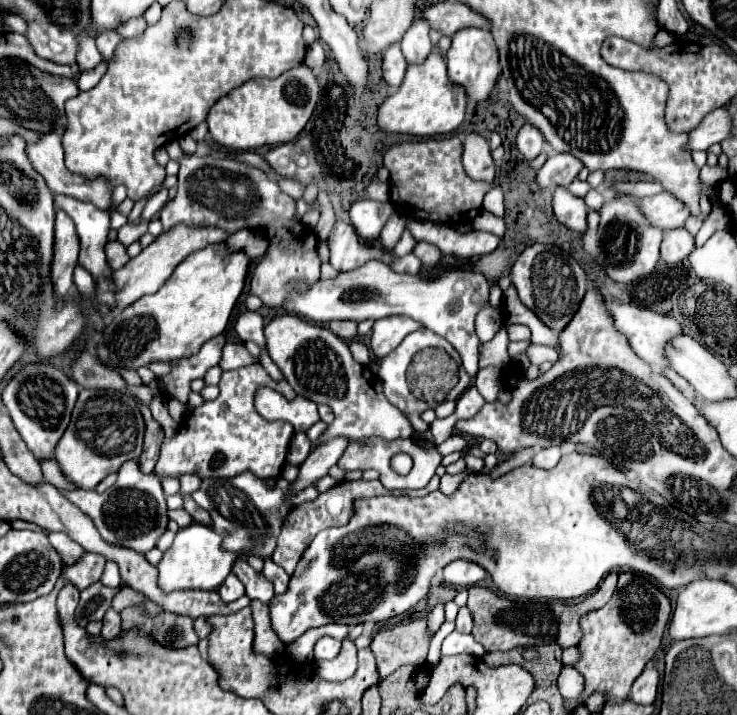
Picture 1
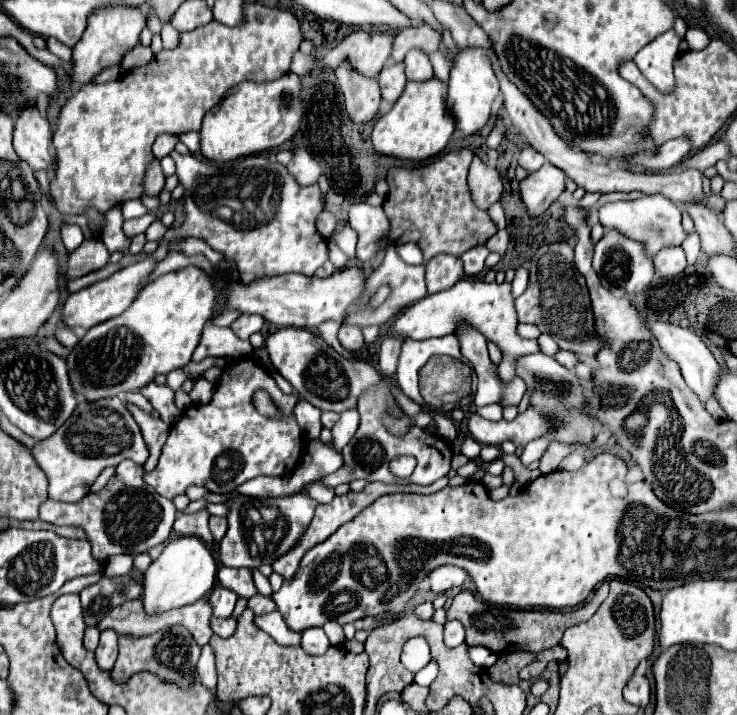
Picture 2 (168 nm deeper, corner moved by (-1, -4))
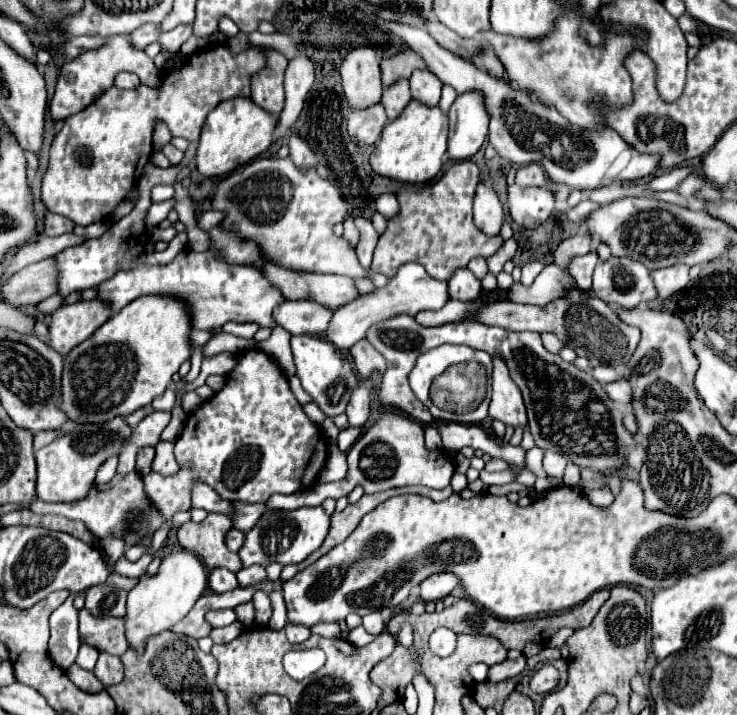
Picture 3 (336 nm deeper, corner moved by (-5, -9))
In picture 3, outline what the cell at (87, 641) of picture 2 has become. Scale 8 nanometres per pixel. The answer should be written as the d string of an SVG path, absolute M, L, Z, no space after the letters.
M81 645L81 649L79 649L79 655L77 655L77 659L75 659L75 663L77 665L81 665L83 669L93 669L95 667L95 663L97 663L97 657L99 657L99 651L95 649L95 647L91 647L91 645Z

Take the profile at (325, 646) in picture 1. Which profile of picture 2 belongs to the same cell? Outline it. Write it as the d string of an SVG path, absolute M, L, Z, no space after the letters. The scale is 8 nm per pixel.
M305 628L301 632L301 648L309 654L323 654L329 648L329 640L323 628Z

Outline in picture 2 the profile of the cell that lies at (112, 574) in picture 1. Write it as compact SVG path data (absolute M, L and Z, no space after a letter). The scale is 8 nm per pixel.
M111 556L103 562L103 576L119 576L119 574L129 574L133 568L133 558L131 556Z

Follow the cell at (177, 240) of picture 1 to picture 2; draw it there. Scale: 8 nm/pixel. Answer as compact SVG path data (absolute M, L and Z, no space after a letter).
M143 260L143 262L137 262L129 268L123 268L115 274L111 274L109 278L105 280L99 280L95 282L93 286L87 286L75 294L71 294L63 308L61 308L61 316L63 316L63 324L69 326L69 328L85 328L89 330L91 326L97 326L99 322L105 322L113 316L119 316L121 312L125 312L129 308L129 304L135 300L135 296L139 294L139 290L143 288L143 280L151 274L151 270L155 268L155 262L157 260Z

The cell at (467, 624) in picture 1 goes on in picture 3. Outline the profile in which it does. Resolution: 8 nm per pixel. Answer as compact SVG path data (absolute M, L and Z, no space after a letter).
M441 627L437 629L431 637L429 637L429 645L431 645L431 651L439 657L449 657L455 647L457 647L457 635L447 629L447 627Z

